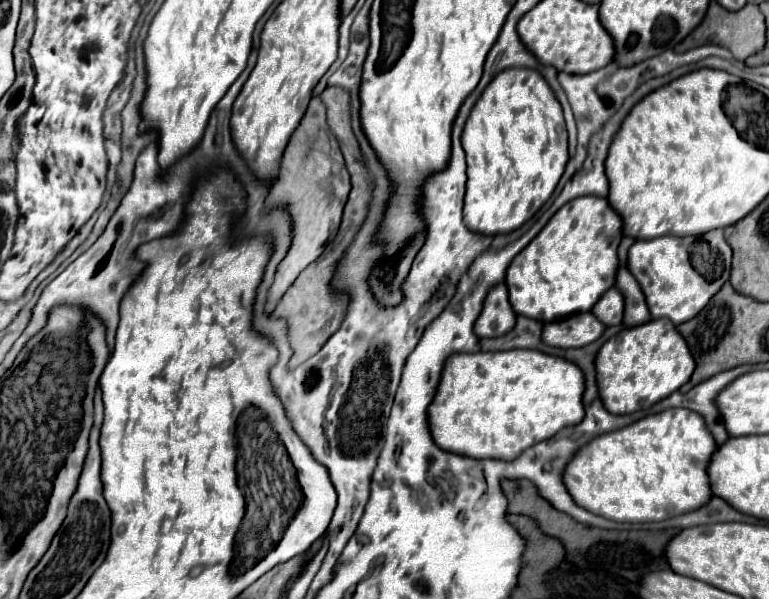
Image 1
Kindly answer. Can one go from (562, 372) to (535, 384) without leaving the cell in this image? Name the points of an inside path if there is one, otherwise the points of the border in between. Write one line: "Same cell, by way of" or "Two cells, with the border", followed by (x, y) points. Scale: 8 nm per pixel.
Same cell, by way of (551, 374)

